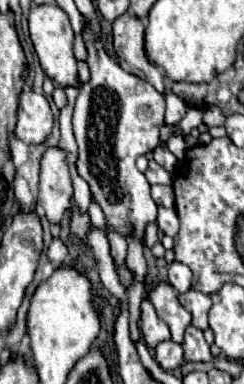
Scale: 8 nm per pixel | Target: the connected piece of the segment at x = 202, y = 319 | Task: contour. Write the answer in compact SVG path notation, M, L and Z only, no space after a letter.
M190 288L186 294L180 294L180 304L192 314L192 326L200 330L208 328L208 310L212 306L212 298L208 294Z

